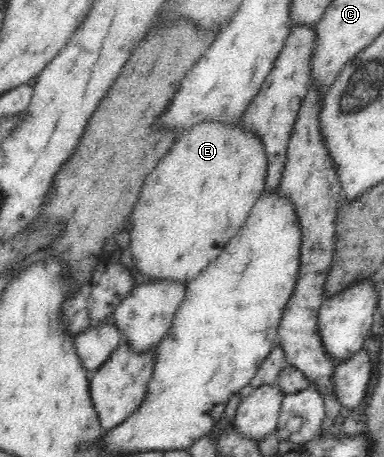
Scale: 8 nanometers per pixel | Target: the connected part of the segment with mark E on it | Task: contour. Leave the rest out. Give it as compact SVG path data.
M240 121L235 124L219 124L218 122L202 122L198 126L182 132L178 139L171 146L170 151L166 154L154 170L147 176L142 186L138 201L134 210L130 213L131 224L129 226L129 246L131 247L132 260L134 268L142 275L145 281L176 281L186 283L196 278L202 271L214 262L220 253L225 249L231 238L242 228L247 216L250 214L254 203L258 201L265 190L265 178L268 162L262 142L252 132L247 132L244 127L240 126Z

